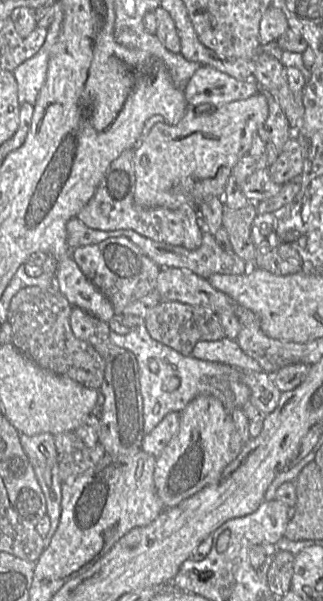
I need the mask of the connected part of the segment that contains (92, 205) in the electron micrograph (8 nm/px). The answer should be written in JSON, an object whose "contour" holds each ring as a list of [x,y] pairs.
{"contour":[[[134,147],[124,150],[109,166],[94,196],[77,213],[76,217],[86,226],[103,231],[133,230],[157,242],[183,246],[188,250],[200,247],[203,239],[201,216],[197,208],[182,206],[178,209],[164,207],[142,208],[135,204],[136,175]]]}

